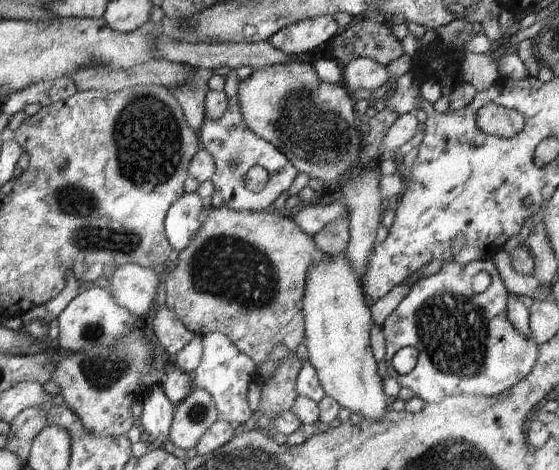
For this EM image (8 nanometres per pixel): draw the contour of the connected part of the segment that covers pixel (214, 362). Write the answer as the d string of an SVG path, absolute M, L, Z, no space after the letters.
M209 332L203 336L203 357L199 367L192 373L190 377L192 379L192 387L195 390L205 390L213 398L218 419L227 423L235 421L235 423L245 423L249 421L252 416L249 407L245 401L248 385L252 382L261 382L258 372L256 371L256 363L252 361L250 357L247 357L244 353L241 353L233 342L226 338L225 335L219 332Z

